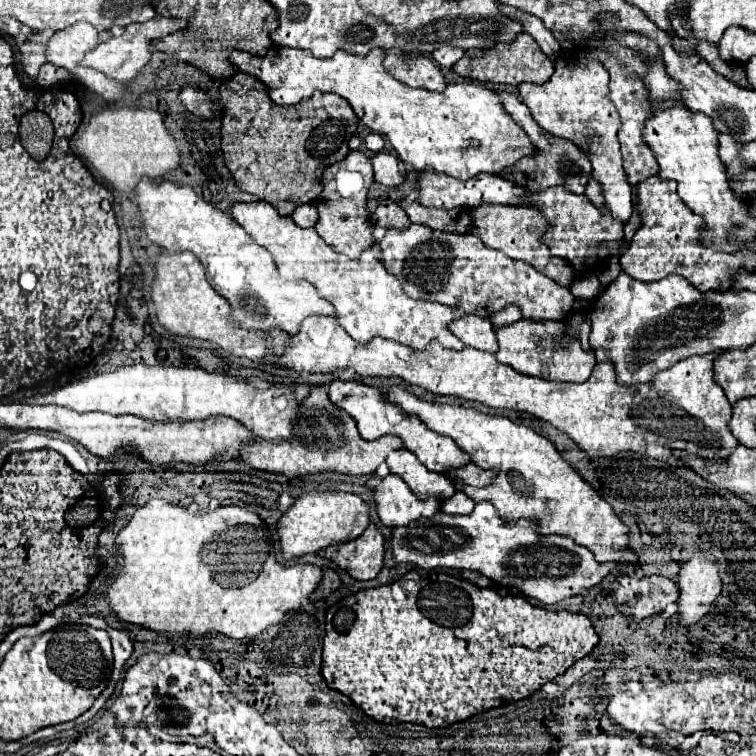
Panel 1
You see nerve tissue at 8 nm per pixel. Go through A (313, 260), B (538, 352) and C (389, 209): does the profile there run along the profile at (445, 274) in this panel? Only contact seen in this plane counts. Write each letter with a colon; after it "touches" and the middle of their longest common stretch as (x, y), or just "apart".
A: touches (406, 292)
B: touches (542, 322)
C: touches (398, 227)

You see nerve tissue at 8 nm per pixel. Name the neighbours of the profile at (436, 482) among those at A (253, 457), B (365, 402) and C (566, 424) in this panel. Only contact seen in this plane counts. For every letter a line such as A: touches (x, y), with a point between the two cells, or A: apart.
A: touches (392, 451)
B: touches (423, 462)
C: apart

